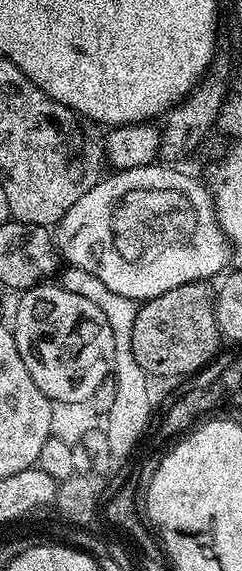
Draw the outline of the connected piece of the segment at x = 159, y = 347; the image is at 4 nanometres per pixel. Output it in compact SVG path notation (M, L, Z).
M207 281L181 284L164 295L148 298L133 323L132 348L143 370L150 376L177 377L205 369L221 344L214 309L215 291Z

